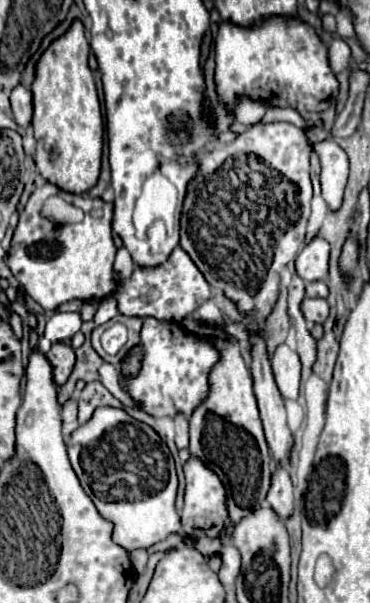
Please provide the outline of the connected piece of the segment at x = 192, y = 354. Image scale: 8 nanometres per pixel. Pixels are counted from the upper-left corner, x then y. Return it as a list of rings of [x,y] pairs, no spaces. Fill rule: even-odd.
[[[155,317],[143,319],[141,343],[145,349],[141,373],[133,379],[123,379],[121,387],[137,401],[149,415],[161,417],[185,413],[187,417],[195,411],[195,405],[207,395],[207,373],[219,361],[219,351],[197,337],[191,337],[181,325],[173,321],[159,321]]]

